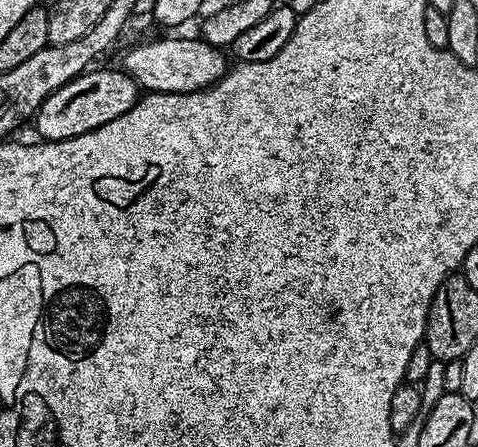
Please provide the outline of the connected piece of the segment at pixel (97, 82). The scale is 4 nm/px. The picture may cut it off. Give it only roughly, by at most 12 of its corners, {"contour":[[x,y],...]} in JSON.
{"contour":[[93,67],[34,115],[41,141],[112,122],[138,99],[127,72]]}

